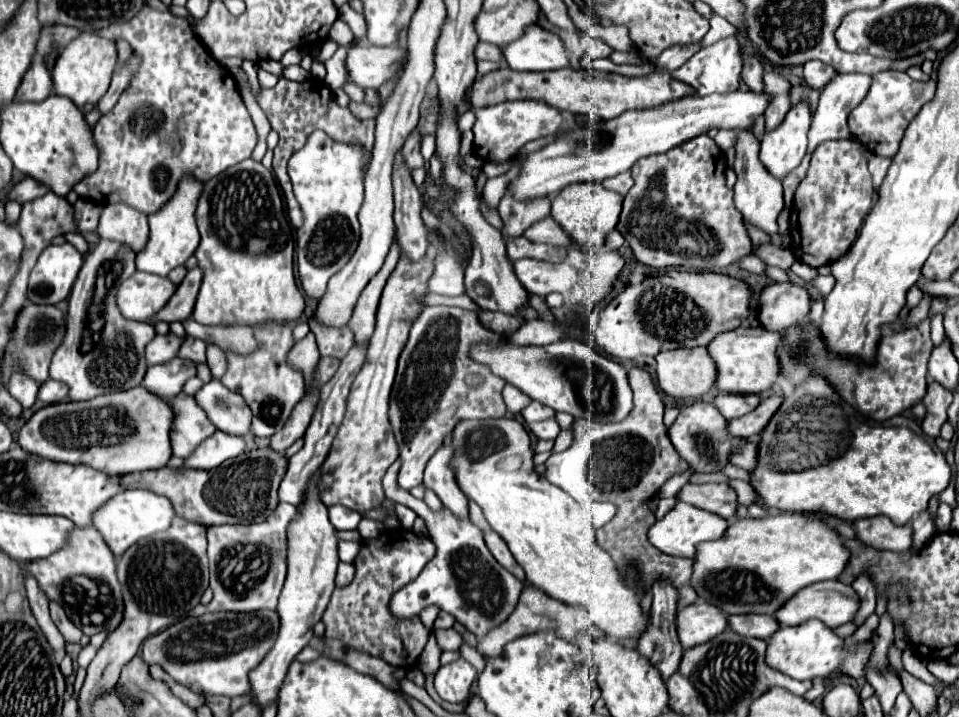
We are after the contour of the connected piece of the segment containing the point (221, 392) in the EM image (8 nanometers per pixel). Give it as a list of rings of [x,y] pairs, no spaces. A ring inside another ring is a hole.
[[[210,380],[196,392],[194,398],[218,430],[240,436],[248,434],[252,412],[238,392],[222,386],[220,380]]]

